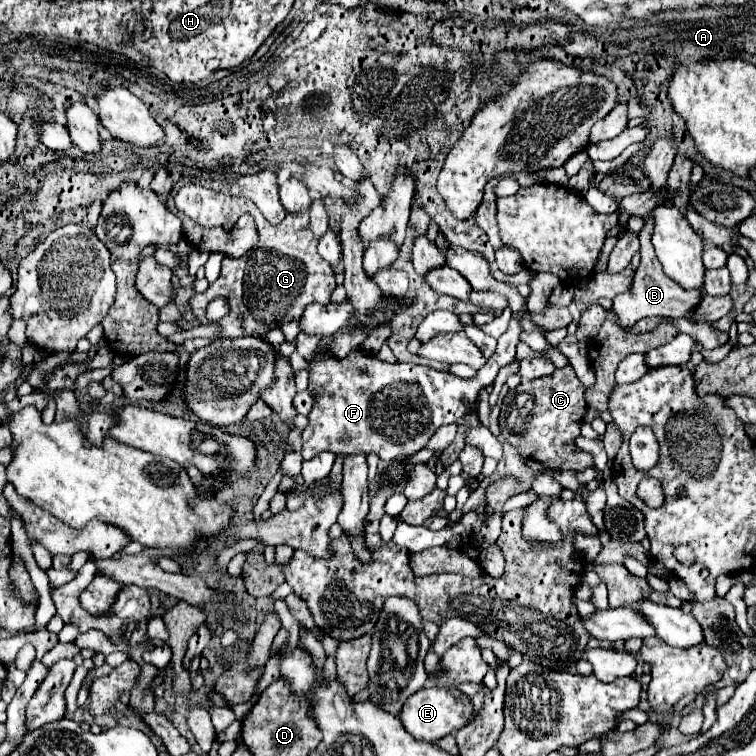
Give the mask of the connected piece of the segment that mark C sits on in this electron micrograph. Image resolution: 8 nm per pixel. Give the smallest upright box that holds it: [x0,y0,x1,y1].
[499,366,593,472]

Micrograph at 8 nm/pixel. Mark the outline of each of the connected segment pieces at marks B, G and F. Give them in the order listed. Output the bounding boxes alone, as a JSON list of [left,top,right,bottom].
[[613,216,703,326],[189,214,335,336],[303,318,519,464]]

